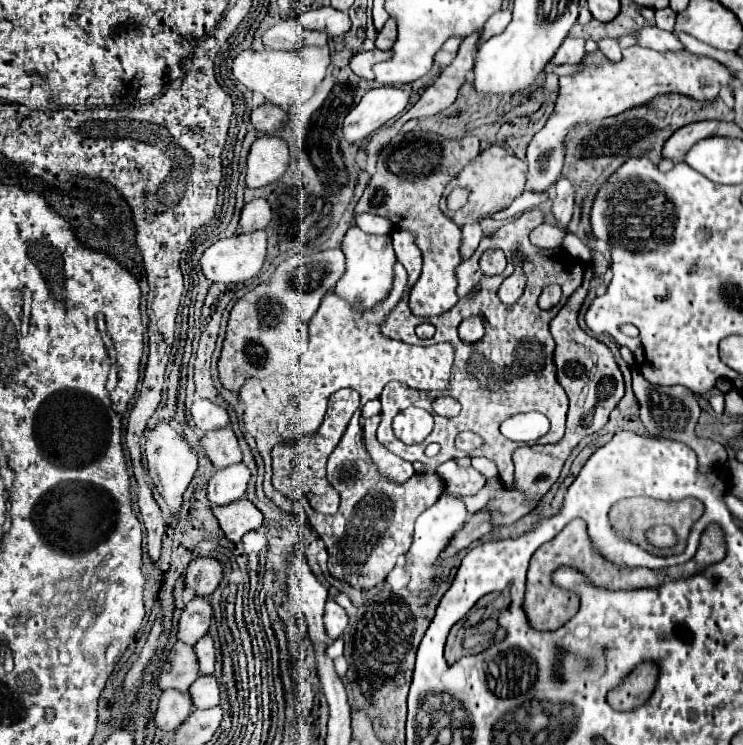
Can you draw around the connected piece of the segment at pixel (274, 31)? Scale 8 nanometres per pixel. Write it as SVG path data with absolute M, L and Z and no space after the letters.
M287 18L265 30L263 44L271 50L301 50L301 46L325 46L327 36L321 32L307 32L297 18Z

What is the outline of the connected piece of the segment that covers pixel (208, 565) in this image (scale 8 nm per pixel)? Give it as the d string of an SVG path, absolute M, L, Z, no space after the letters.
M195 558L189 564L187 572L185 572L185 586L191 588L195 596L205 598L205 596L211 596L215 592L215 588L219 586L221 578L223 578L223 568L221 568L221 564L217 560L213 560L213 558Z

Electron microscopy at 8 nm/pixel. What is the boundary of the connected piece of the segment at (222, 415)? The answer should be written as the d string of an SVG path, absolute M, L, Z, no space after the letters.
M195 400L191 406L191 418L203 434L221 430L229 424L229 414L209 400Z

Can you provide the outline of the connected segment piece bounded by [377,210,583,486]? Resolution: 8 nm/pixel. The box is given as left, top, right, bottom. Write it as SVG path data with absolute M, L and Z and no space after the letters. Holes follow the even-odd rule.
M529 210L529 212L523 212L521 218L517 218L517 220L513 220L513 222L507 222L507 224L503 224L497 232L485 236L485 238L479 242L475 254L473 254L469 260L465 260L463 264L459 264L457 270L455 270L455 274L457 274L457 296L459 296L459 302L457 302L451 310L447 310L445 314L431 316L431 318L419 318L419 316L415 316L415 314L409 310L410 290L421 274L421 264L423 264L421 252L419 252L419 248L415 246L413 236L411 236L409 232L397 230L397 232L391 234L397 260L399 260L399 262L405 266L405 270L407 270L408 284L403 298L401 298L401 302L393 308L393 312L389 314L389 320L385 320L385 326L381 328L383 334L389 336L389 338L395 338L395 340L401 340L401 342L407 342L407 344L419 344L419 346L449 342L449 344L453 344L453 348L455 348L455 352L457 352L457 360L455 360L455 364L453 364L453 374L451 374L451 384L449 384L447 390L443 390L443 392L423 392L423 390L413 390L413 388L409 388L407 384L387 384L387 386L383 388L383 394L381 394L381 406L383 406L383 410L381 410L381 424L379 424L379 428L377 428L377 440L379 440L385 448L389 448L393 454L397 454L397 456L401 456L401 458L405 458L405 460L409 460L409 462L421 460L423 466L425 466L425 470L421 472L421 476L435 474L435 472L437 472L437 466L443 464L443 462L447 462L447 460L463 458L465 452L459 452L459 450L455 448L455 436L457 436L459 432L463 432L463 430L471 430L471 432L483 436L483 440L485 440L483 448L477 450L475 456L485 456L485 458L493 460L493 462L497 464L497 468L499 468L499 478L501 478L503 486L513 486L515 480L513 480L511 454L513 454L513 450L521 447L522 443L513 442L507 440L505 436L501 436L501 432L499 432L501 422L507 420L509 416L519 414L519 412L537 410L537 412L545 414L545 416L549 418L549 422L551 422L549 432L539 440L539 444L555 444L555 442L559 442L559 440L563 438L563 434L565 434L567 396L565 396L565 390L561 388L561 384L555 380L555 362L553 362L555 342L553 342L553 338L551 338L551 334L549 334L549 322L551 322L551 318L553 318L553 312L551 312L551 310L541 310L541 308L537 306L537 298L539 298L541 290L543 290L545 286L549 286L549 284L559 284L559 286L563 286L563 300L561 300L561 302L557 304L557 308L555 308L555 314L557 314L557 312L561 310L561 306L567 302L567 298L577 290L577 286L581 286L581 280L583 280L583 266L581 266L581 262L575 260L575 258L569 260L569 256L567 256L561 248L557 248L557 250L543 250L543 248L531 246L531 242L529 242L529 230L533 230L535 226L539 226L539 224L543 222L543 218L545 218L545 214L543 214L541 210ZM487 248L501 248L501 250L505 252L505 256L509 258L509 264L507 264L507 268L505 268L503 274L499 274L499 276L483 276L483 274L481 274L481 270L479 270L479 256L481 256L483 250L487 250ZM513 252L519 252L519 254L523 256L523 272L525 272L525 276L527 276L527 286L525 286L523 296L521 296L515 304L505 306L505 304L497 298L497 286L513 272ZM477 282L481 284L479 294L477 294L475 298L465 300L465 288L471 288L471 286L477 284ZM469 316L481 316L483 322L485 322L485 330L487 330L487 336L483 336L481 340L477 340L477 342L473 342L473 344L465 344L465 342L461 342L459 336L457 336L457 326L461 324L461 320L465 320L465 318L469 318ZM421 320L423 320L423 322L431 322L431 324L435 326L435 336L433 336L431 340L421 340L421 338L415 334L415 326L417 326ZM437 396L451 396L451 398L455 398L455 400L461 404L461 414L459 414L457 418L443 418L443 416L433 414L431 402L433 402ZM409 406L425 408L425 410L427 410L429 414L433 414L433 418L435 418L435 428L433 428L433 432L431 432L421 444L415 444L415 446L403 444L399 438L395 438L393 428L391 428L393 418L395 418L401 410L405 410L405 408L409 408ZM431 442L437 442L437 444L441 446L441 452L439 452L437 456L433 456L433 458L427 458L423 452L425 452L427 444L431 444Z

